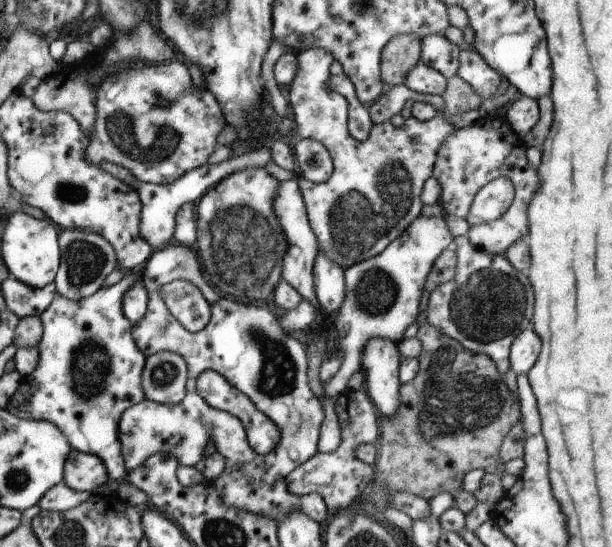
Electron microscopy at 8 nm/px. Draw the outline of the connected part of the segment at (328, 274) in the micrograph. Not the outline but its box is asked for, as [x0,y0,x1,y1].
[313,251,345,313]

